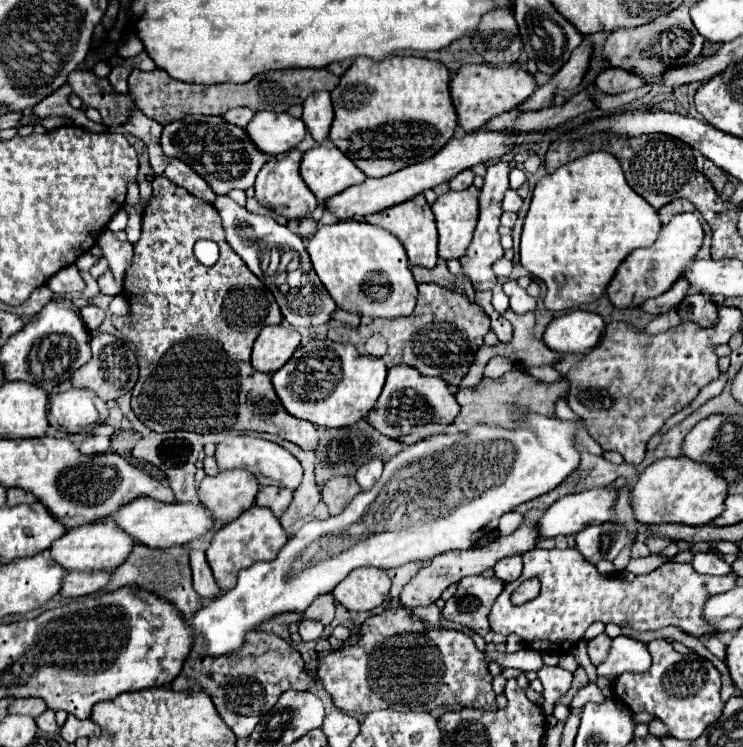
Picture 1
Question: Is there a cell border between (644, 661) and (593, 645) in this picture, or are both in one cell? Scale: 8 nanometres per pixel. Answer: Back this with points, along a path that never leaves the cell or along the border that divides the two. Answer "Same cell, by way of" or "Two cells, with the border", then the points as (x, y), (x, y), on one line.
Two cells, with the border (597, 667), (600, 664), (603, 664), (603, 661), (606, 661), (606, 658), (610, 653), (610, 648), (613, 639)

